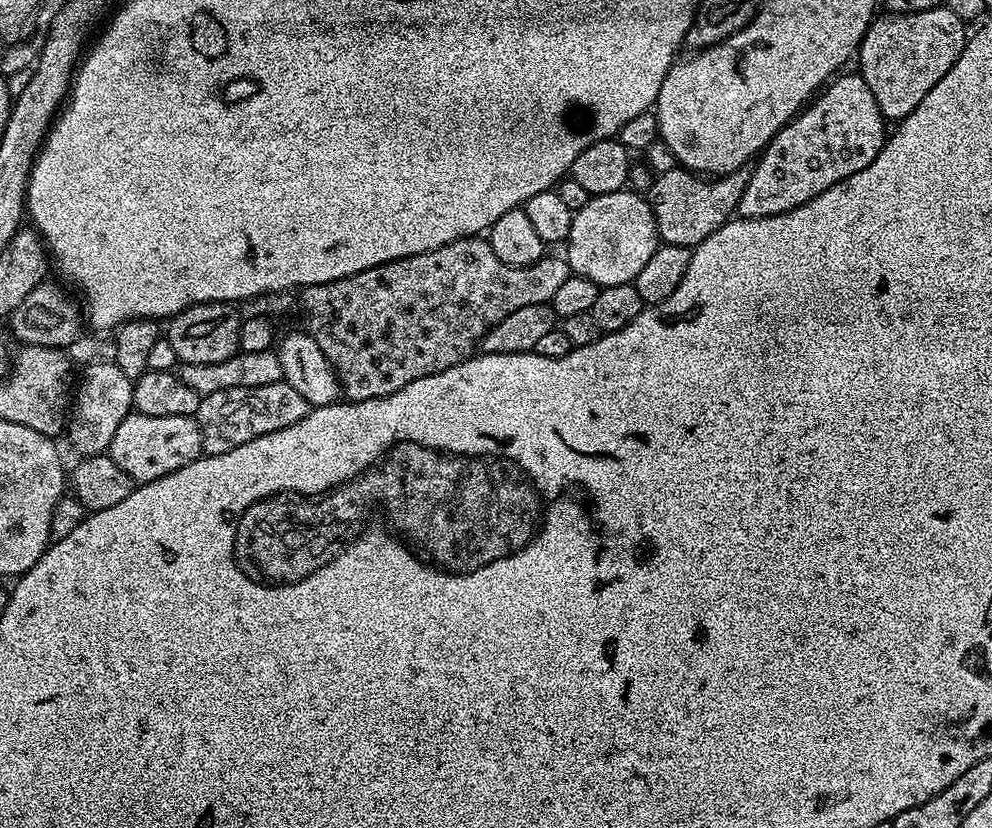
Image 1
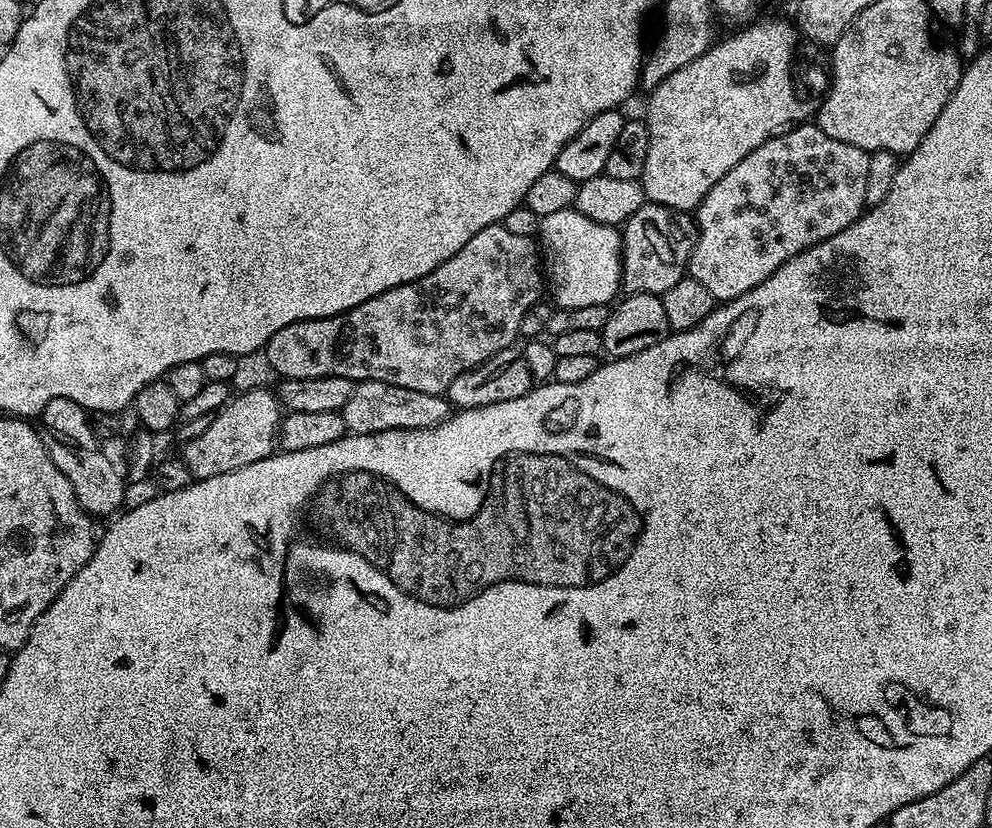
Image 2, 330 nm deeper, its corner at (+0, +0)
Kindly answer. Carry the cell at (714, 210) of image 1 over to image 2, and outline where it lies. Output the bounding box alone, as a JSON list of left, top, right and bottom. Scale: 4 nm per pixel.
[622,203,696,296]

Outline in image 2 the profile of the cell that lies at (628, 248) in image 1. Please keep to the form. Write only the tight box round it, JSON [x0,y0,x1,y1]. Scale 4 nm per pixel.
[538,207,624,309]

